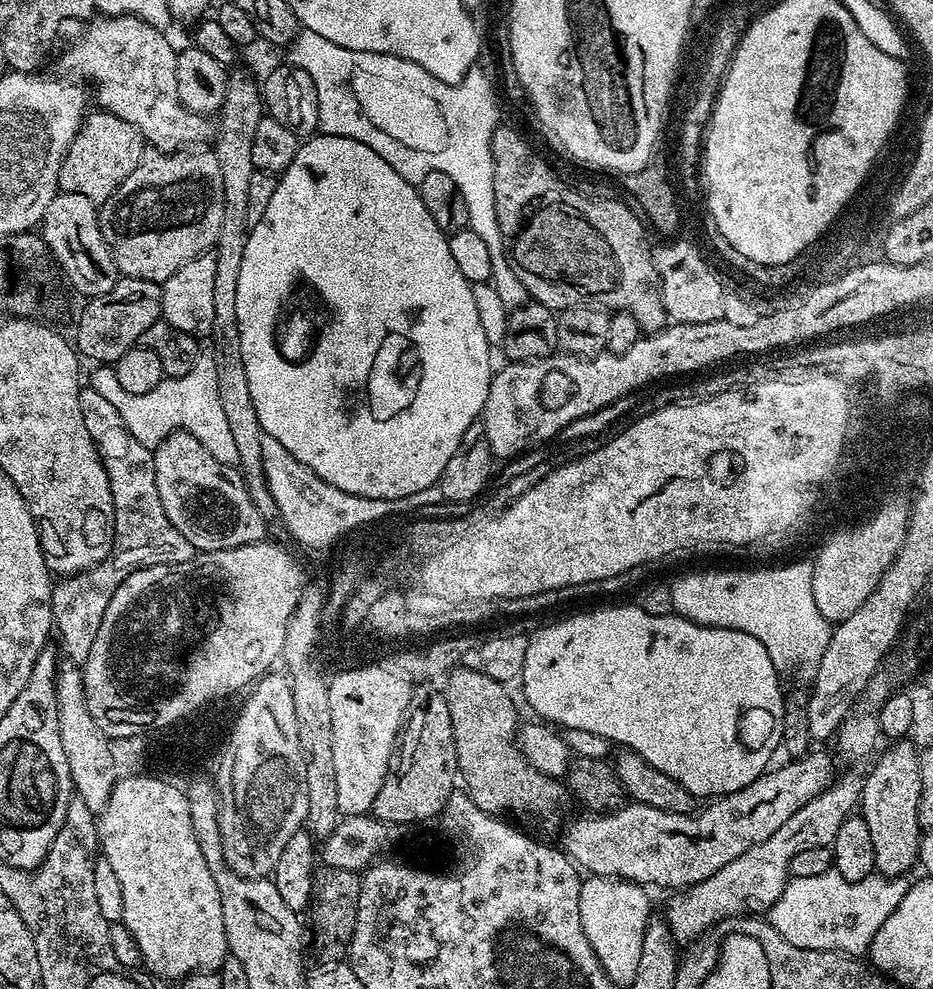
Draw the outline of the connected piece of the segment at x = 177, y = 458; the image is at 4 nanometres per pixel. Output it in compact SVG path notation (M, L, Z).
M172 431L161 444L155 445L152 457L162 510L166 510L166 518L178 526L178 534L196 552L226 550L265 539L266 521L258 514L243 476L233 465L218 462L194 434Z

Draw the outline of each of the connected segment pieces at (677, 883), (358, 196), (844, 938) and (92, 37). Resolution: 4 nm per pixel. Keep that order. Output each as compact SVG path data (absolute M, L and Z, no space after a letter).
M809 751L808 755L792 758L781 768L765 770L759 776L749 780L742 790L731 792L729 796L713 799L709 808L701 807L693 814L664 813L649 804L627 802L621 808L613 807L611 810L601 811L599 814L585 814L580 816L564 832L562 851L577 869L593 876L610 876L622 880L631 880L641 886L657 884L660 888L683 890L692 885L710 878L726 862L734 862L738 854L746 854L750 846L758 846L758 842L766 842L774 830L779 830L782 822L790 818L810 798L822 794L827 790L837 775L838 769L832 765L832 760L824 752Z
M316 134L305 139L294 154L294 162L290 162L290 166L277 179L274 198L270 198L270 206L266 206L266 214L262 214L262 218L257 224L249 227L246 255L242 258L242 271L238 273L238 306L236 309L238 310L238 334L242 346L242 363L246 366L246 379L250 382L250 398L254 398L254 410L258 414L261 433L269 441L282 442L282 446L286 446L286 450L290 450L290 454L294 454L294 458L298 458L298 462L302 462L302 466L314 470L314 474L318 478L322 478L330 486L334 486L346 494L354 494L371 500L401 500L410 494L418 494L422 490L439 485L442 470L446 470L446 462L450 462L450 458L454 458L454 450L458 450L458 446L462 442L462 434L466 434L468 427L481 419L486 394L490 390L490 382L494 375L493 349L486 342L486 334L482 331L482 325L478 319L478 310L474 307L472 285L468 283L466 278L462 278L462 273L459 272L454 257L450 255L448 236L444 229L438 226L438 222L434 222L434 218L430 218L430 212L423 205L417 185L409 177L398 174L398 170L394 170L394 166L390 166L390 162L386 162L386 158L382 158L382 154L370 150L370 146L366 146L354 138Z
M834 870L814 874L814 878L793 876L782 890L778 900L768 909L766 919L775 932L782 934L782 938L786 938L786 942L790 942L794 946L802 946L806 950L843 952L859 957L871 949L874 934L878 934L882 922L886 922L886 918L890 918L890 914L894 914L898 902L902 902L902 898L908 893L910 884L909 881L906 881L907 879L904 878L879 874L873 874L861 880L847 880Z
M96 14L83 25L84 28L68 44L68 53L64 56L64 64L73 72L73 77L81 81L89 80L96 87L96 100L103 111L122 118L122 122L130 122L144 136L149 145L152 144L157 153L167 154L191 149L193 146L204 146L213 139L214 124L208 116L199 116L191 112L185 104L181 104L178 96L178 70L176 69L177 49L172 48L165 33L159 28L150 26L136 16L107 16Z

